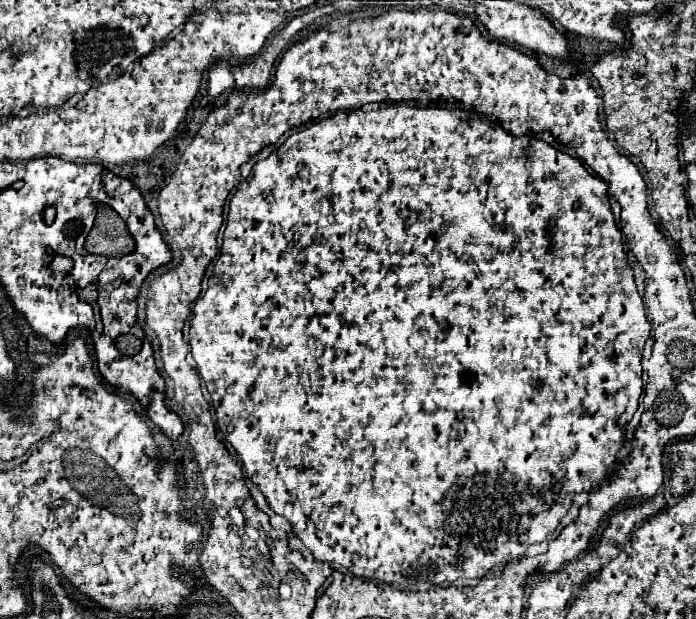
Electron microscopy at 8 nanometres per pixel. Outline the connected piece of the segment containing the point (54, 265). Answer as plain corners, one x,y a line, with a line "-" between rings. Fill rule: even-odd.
61,255
61,258
53,258
48,268
54,273
68,273
73,267
73,260
70,257

